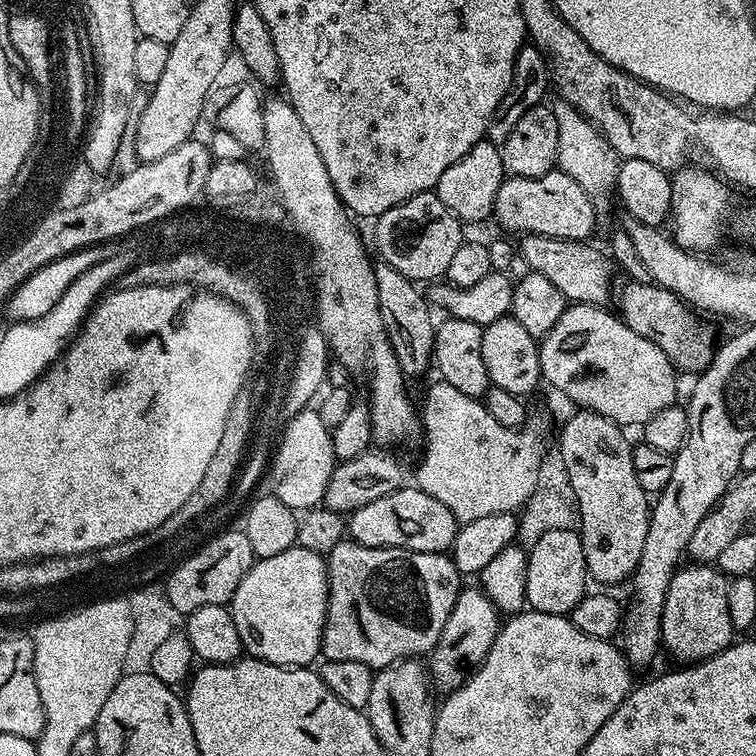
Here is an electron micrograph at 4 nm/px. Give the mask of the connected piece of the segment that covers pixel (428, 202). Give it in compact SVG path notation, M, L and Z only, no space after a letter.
M433 191L414 195L391 207L378 216L374 224L374 242L381 261L414 282L434 282L445 277L455 251L464 241L463 223L443 206Z

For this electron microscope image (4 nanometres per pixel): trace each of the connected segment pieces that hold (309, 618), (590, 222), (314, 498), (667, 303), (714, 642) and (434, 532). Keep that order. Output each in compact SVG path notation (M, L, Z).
M293 546L282 550L282 554L274 554L274 558L256 560L246 578L242 578L230 607L234 626L238 626L238 638L249 657L287 668L311 665L311 660L321 655L320 639L328 613L328 566L325 557L319 552Z
M559 168L538 178L505 178L498 190L498 198L494 198L492 216L508 232L583 241L591 237L598 219L588 192Z
M307 407L285 425L275 445L270 460L271 495L277 496L294 510L315 508L324 499L327 483L330 482L331 472L337 463L330 429L314 410Z
M628 280L625 288L620 292L620 310L618 316L624 324L634 330L635 334L652 340L658 349L664 351L677 369L699 374L710 366L714 355L714 343L712 344L712 328L704 320L699 320L697 313L688 305L685 300L675 296L670 290L660 287L658 284L643 284L637 280Z
M692 562L687 566L677 568L670 578L660 627L663 651L684 666L716 656L734 640L730 609L726 606L729 577L712 564Z
M401 486L384 497L375 498L360 509L353 510L346 520L351 539L371 548L405 548L415 552L447 553L452 547L458 522L438 498L430 498L419 486Z

